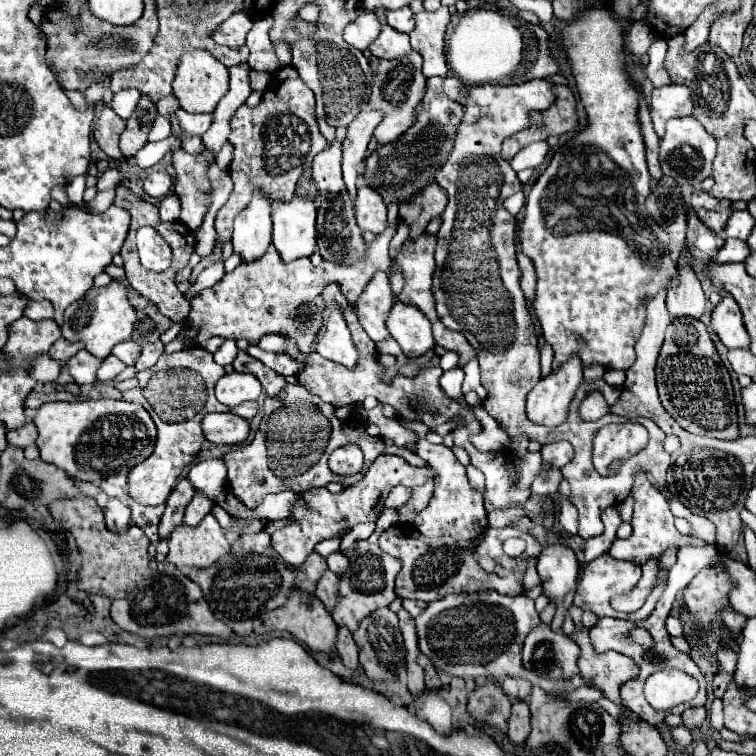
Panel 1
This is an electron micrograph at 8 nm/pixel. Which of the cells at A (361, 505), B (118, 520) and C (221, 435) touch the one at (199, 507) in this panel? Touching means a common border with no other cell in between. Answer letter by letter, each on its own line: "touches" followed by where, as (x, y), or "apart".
A: apart
B: apart
C: apart

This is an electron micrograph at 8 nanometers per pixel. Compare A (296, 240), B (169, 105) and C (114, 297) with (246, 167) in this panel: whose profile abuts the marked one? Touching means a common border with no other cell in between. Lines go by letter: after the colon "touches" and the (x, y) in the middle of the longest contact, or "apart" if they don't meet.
A: touches (284, 200)
B: apart
C: apart

